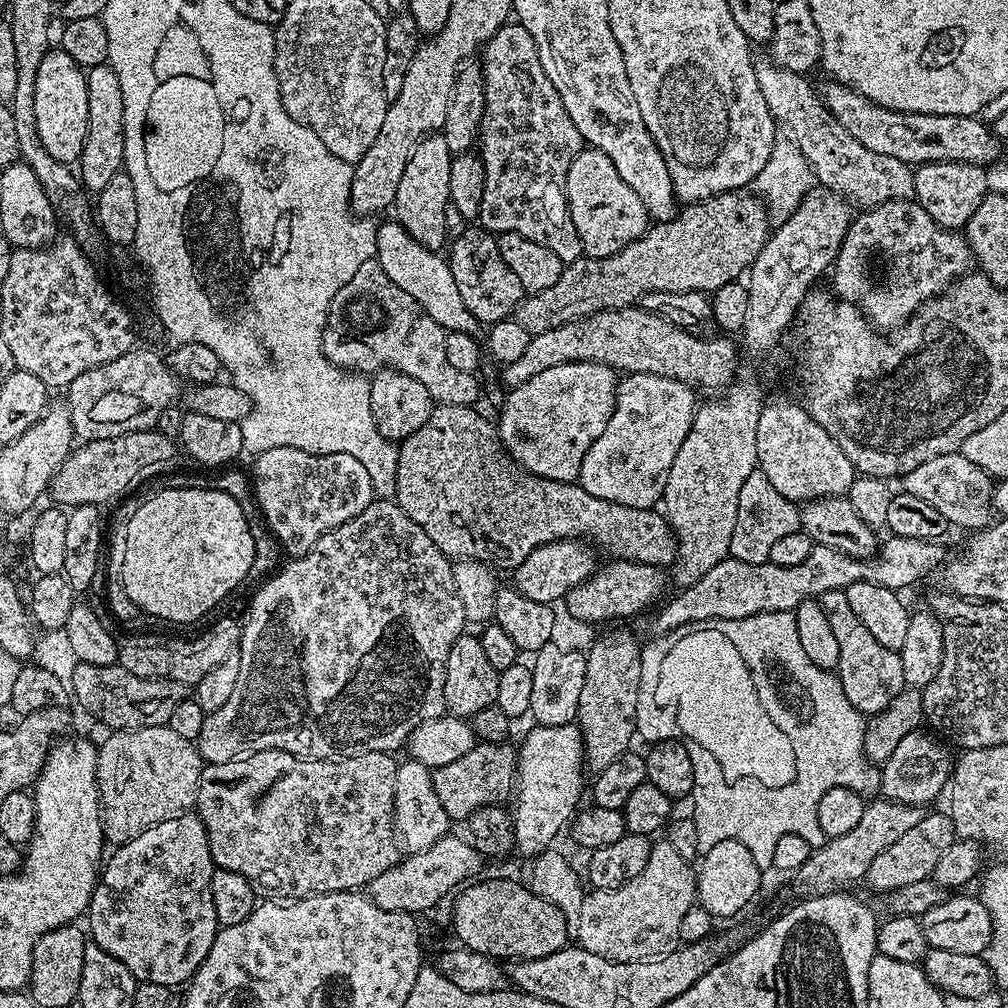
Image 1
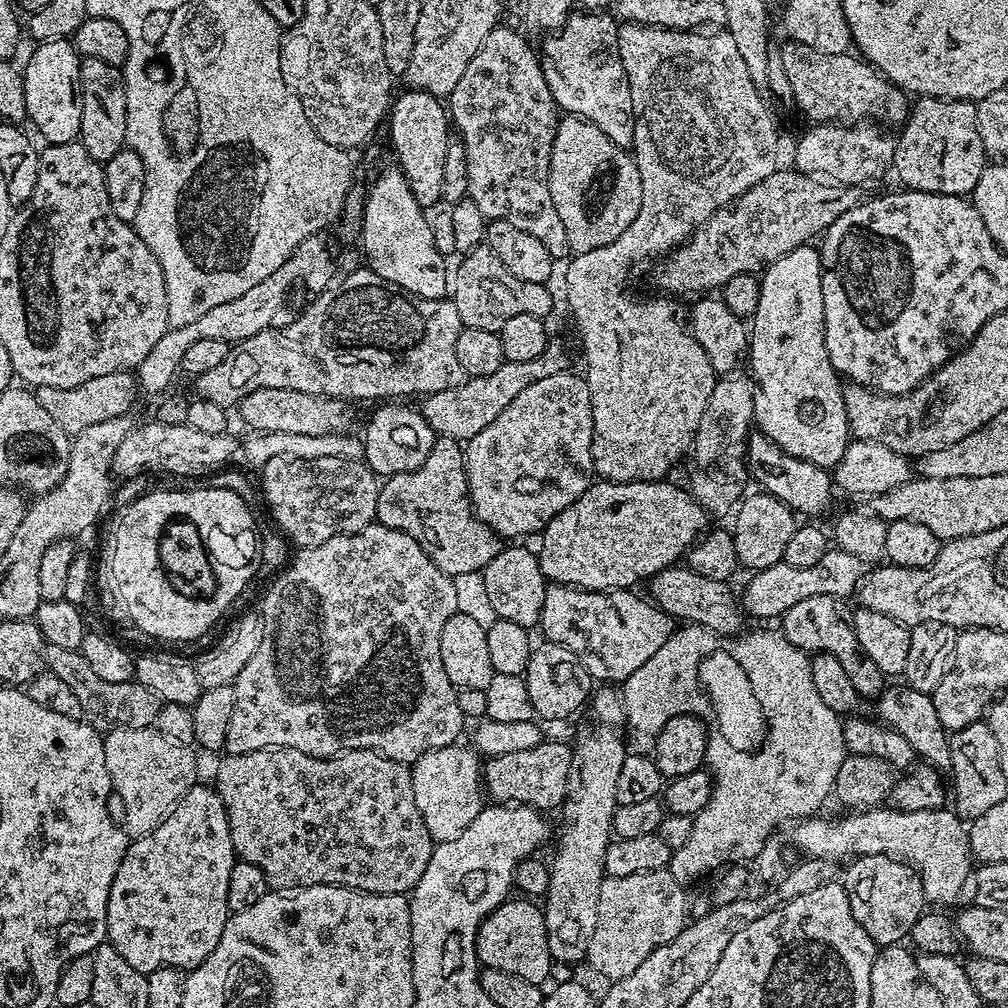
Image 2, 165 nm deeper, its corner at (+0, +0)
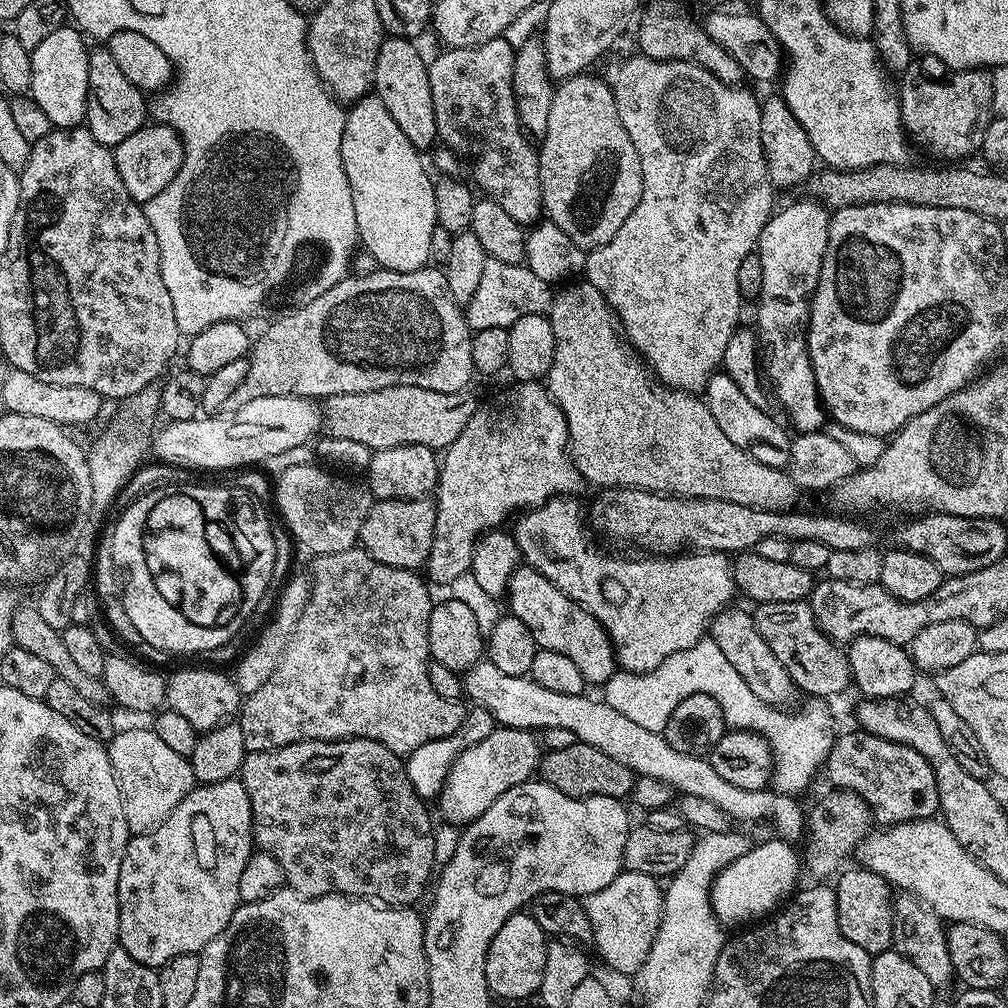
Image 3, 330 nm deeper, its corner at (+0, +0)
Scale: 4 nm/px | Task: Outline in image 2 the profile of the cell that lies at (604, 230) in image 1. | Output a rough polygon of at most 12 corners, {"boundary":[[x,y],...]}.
{"boundary":[[571,114],[548,185],[573,253],[614,242],[642,206],[633,153]]}

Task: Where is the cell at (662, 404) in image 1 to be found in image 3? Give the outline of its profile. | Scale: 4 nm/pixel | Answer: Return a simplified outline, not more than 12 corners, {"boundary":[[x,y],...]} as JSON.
{"boundary":[[689,60],[610,83],[642,198],[587,253],[656,379],[703,393],[774,211],[761,101]]}

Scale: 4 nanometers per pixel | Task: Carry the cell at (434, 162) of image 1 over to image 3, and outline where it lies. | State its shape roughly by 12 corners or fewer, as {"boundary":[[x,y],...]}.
{"boundary":[[407,36],[381,39],[372,82],[415,148],[438,140],[428,64]]}

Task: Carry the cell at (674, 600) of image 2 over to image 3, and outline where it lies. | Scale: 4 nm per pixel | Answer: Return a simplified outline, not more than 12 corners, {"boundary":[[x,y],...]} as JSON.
{"boundary":[[724,608],[711,640],[758,698],[795,705],[798,689],[755,615]]}

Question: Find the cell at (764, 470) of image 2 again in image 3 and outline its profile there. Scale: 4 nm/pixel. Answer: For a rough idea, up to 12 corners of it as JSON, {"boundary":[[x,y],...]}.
{"boundary":[[728,372],[704,405],[722,434],[766,466],[787,469],[789,429],[754,406]]}

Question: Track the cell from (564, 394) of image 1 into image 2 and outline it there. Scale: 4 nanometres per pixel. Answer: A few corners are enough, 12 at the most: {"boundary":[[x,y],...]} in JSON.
{"boundary":[[526,386],[463,445],[472,511],[501,538],[594,483],[592,395]]}

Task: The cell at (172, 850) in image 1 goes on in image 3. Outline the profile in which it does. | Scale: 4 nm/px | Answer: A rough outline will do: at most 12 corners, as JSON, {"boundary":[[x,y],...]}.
{"boundary":[[239,778],[193,787],[129,839],[119,947],[199,954],[242,903]]}

